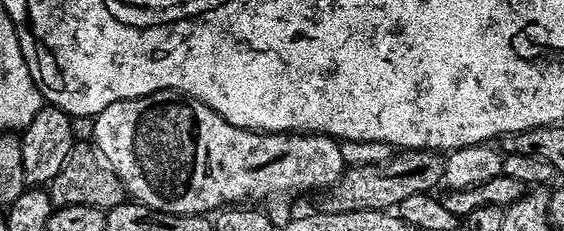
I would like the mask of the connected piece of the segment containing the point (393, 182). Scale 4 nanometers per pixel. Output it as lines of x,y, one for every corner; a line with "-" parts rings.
403,150
381,164
357,164
348,167
343,177
326,193
321,204
324,212
385,212
398,209
405,198
431,192
443,179
444,157
435,150

